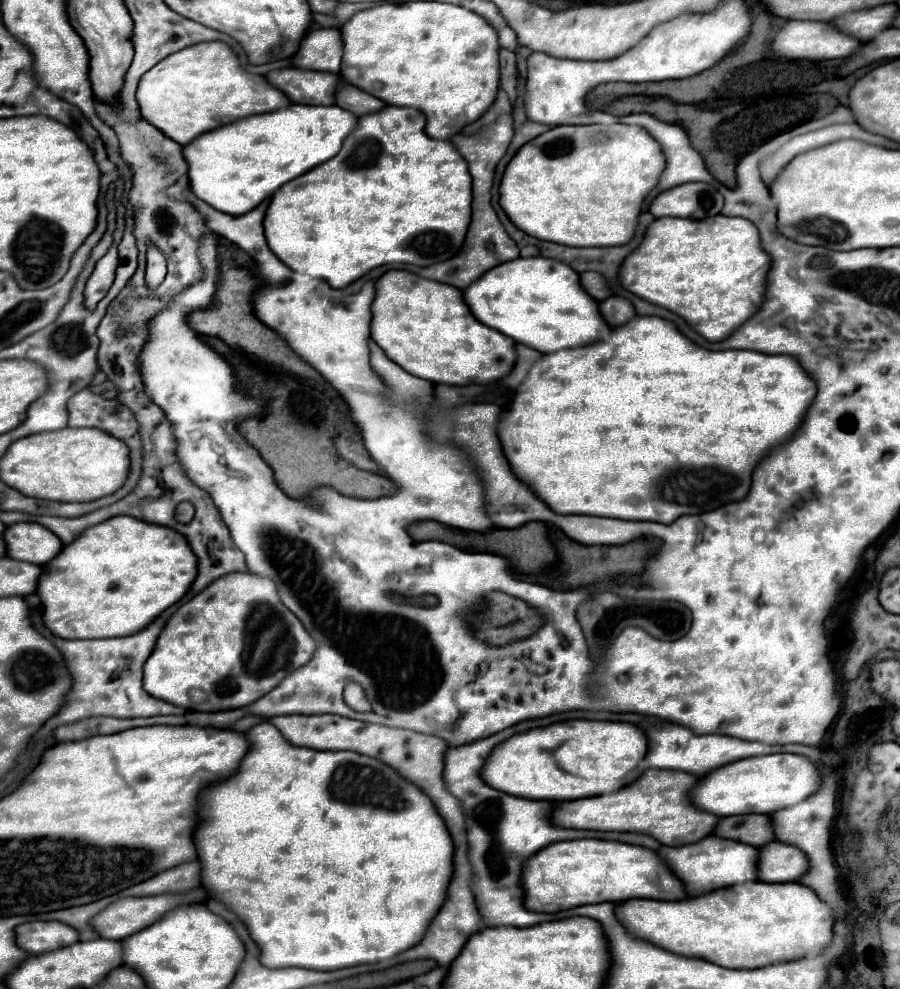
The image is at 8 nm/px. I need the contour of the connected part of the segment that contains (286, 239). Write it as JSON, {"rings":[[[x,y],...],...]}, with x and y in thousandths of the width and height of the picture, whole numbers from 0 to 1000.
{"rings":[[[429,107],[429,111],[418,113],[418,115],[407,115],[400,119],[400,125],[396,131],[382,142],[382,148],[369,164],[362,164],[360,168],[351,168],[351,172],[344,172],[342,176],[327,180],[320,184],[320,188],[313,188],[307,192],[302,198],[302,204],[298,208],[296,220],[293,220],[293,237],[298,243],[300,253],[327,275],[336,275],[349,281],[362,283],[369,291],[384,291],[387,287],[396,285],[411,273],[429,267],[460,267],[460,269],[480,269],[484,265],[493,265],[502,259],[507,259],[516,247],[520,229],[522,229],[522,218],[524,218],[524,178],[520,176],[520,168],[516,160],[511,160],[507,148],[502,148],[500,142],[482,142],[473,138],[471,133],[473,119],[467,111],[462,109],[444,109],[444,107]]]}

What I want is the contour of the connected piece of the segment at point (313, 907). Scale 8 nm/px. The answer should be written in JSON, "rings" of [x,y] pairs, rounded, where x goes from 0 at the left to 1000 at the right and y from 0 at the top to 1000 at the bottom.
{"rings":[[[298,728],[280,734],[273,740],[278,758],[267,772],[262,785],[231,795],[222,805],[222,833],[218,837],[218,855],[220,870],[224,874],[224,896],[231,904],[247,914],[251,914],[264,928],[271,930],[278,946],[289,957],[289,973],[298,979],[342,979],[342,981],[378,981],[398,975],[413,975],[429,969],[436,969],[458,957],[462,957],[480,928],[487,924],[489,916],[498,906],[498,894],[504,884],[504,851],[493,835],[489,823],[480,815],[480,809],[447,783],[436,779],[431,772],[420,766],[411,766],[396,760],[353,760],[344,756],[329,756],[320,752],[304,732]]]}

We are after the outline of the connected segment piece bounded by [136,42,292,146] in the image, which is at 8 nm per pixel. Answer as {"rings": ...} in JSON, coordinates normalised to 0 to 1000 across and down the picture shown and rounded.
{"rings":[[[227,42],[200,51],[200,55],[193,55],[191,59],[182,59],[178,67],[171,67],[160,75],[151,99],[162,121],[202,148],[267,119],[307,113],[324,105],[320,97],[304,89],[293,77],[273,73],[267,67],[264,57],[249,42]]]}

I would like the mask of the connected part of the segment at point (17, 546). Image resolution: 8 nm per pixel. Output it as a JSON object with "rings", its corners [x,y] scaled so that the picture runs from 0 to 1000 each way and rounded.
{"rings":[[[38,528],[13,530],[4,538],[4,546],[9,552],[11,564],[22,564],[27,568],[36,568],[49,572],[69,556],[67,544],[58,540],[53,534]]]}

